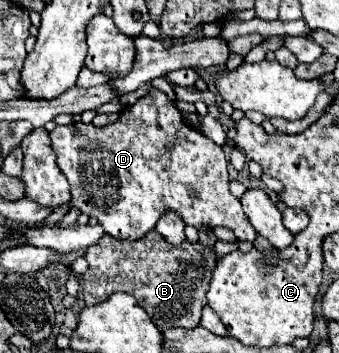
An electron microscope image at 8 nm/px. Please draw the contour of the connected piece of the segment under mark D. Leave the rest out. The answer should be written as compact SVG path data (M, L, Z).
M158 88L150 90L134 106L124 108L114 124L96 128L92 124L72 122L68 126L56 126L50 132L50 140L52 150L56 152L58 168L70 182L70 206L96 218L104 232L116 240L144 238L150 230L154 230L156 222L166 212L176 212L186 226L194 226L198 230L224 226L230 228L238 240L254 242L256 238L256 230L246 218L240 200L228 190L228 172L222 146L186 124L172 100Z

